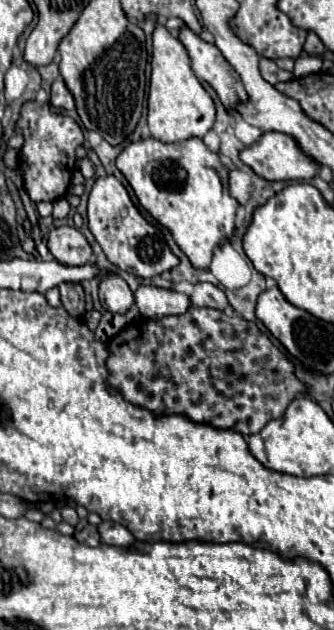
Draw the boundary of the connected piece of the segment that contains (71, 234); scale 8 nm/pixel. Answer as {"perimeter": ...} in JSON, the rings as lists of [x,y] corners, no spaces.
{"perimeter":[[[56,227],[48,235],[48,251],[62,265],[76,267],[92,261],[92,247],[76,227]]]}

